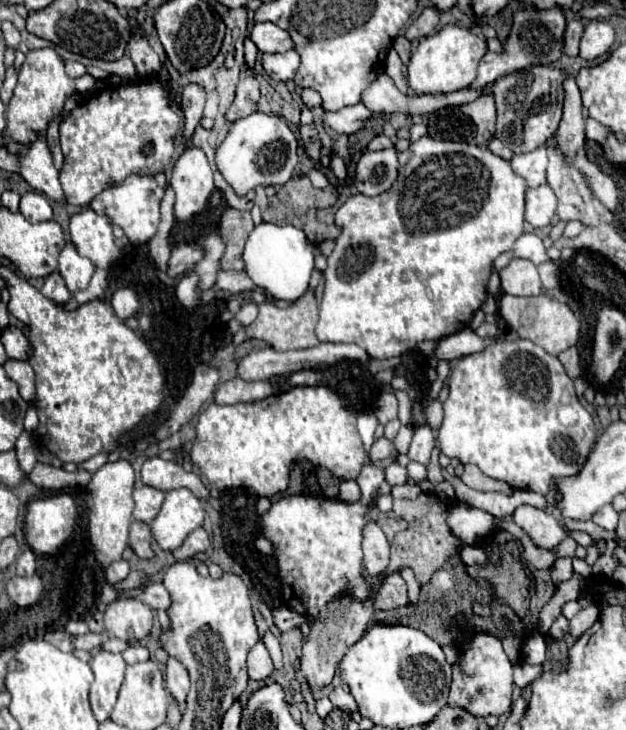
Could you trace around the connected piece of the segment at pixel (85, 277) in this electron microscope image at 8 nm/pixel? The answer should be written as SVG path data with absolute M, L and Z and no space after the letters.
M67 242L67 246L61 250L59 254L59 274L63 276L67 288L71 294L85 290L91 282L95 268L91 264L91 260L81 258L75 250L75 246L71 242Z

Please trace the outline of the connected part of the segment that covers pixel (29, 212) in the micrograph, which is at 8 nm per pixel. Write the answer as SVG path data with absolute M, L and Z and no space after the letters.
M27 192L21 196L19 212L31 222L47 222L53 218L53 208L47 196L41 192Z

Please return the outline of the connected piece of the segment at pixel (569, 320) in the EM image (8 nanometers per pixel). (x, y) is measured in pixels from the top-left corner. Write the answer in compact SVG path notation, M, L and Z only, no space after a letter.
M547 294L543 296L533 296L533 298L519 298L519 296L501 296L501 306L499 312L503 320L509 324L513 332L519 334L519 338L531 340L537 346L545 348L549 354L559 356L567 348L575 346L579 340L579 320L573 316L571 308L567 304L553 302Z

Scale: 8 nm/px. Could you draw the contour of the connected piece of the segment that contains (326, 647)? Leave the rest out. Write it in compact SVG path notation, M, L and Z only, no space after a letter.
M343 596L343 598L327 604L327 608L323 608L321 616L311 624L311 636L303 644L303 656L301 656L299 672L311 690L319 692L321 688L325 688L333 682L333 676L339 670L341 658L363 636L371 618L373 618L373 606L369 602L367 604L357 602L351 596Z

